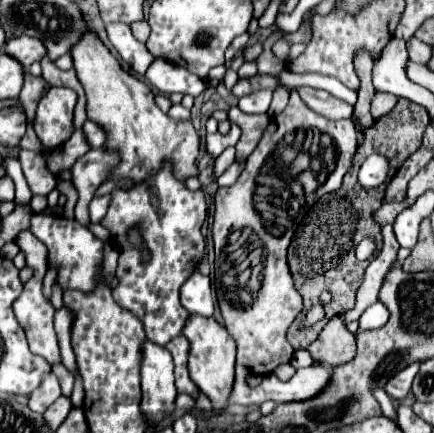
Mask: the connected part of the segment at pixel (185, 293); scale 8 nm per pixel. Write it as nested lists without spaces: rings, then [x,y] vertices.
[[[198,271],[192,273],[180,287],[180,303],[188,313],[210,317],[214,313],[214,299],[210,279]]]

